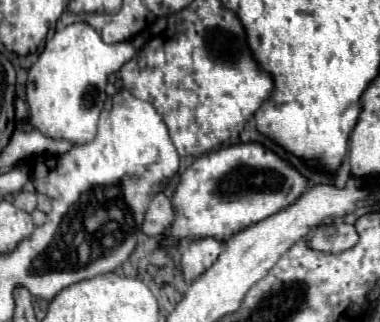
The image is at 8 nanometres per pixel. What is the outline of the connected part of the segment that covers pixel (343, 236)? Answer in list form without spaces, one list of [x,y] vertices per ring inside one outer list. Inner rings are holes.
[[[327,224],[317,230],[317,234],[309,240],[309,246],[321,252],[343,252],[353,248],[359,242],[359,234],[353,224]]]

